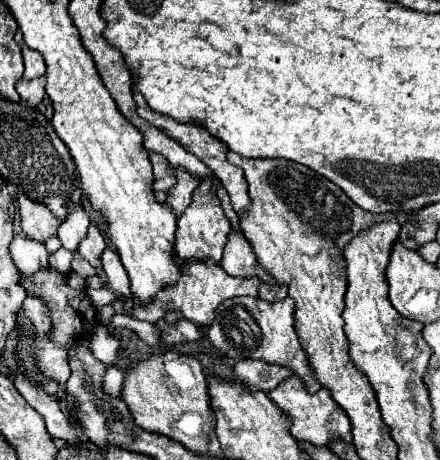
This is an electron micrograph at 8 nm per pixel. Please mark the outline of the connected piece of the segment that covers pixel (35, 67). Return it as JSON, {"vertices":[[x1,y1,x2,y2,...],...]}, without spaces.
{"vertices":[[16,31,16,43,22,47,22,59,24,59,24,79,36,79,40,75,44,75,46,65,42,55,38,55,38,51,32,51,26,47,22,33]]}

